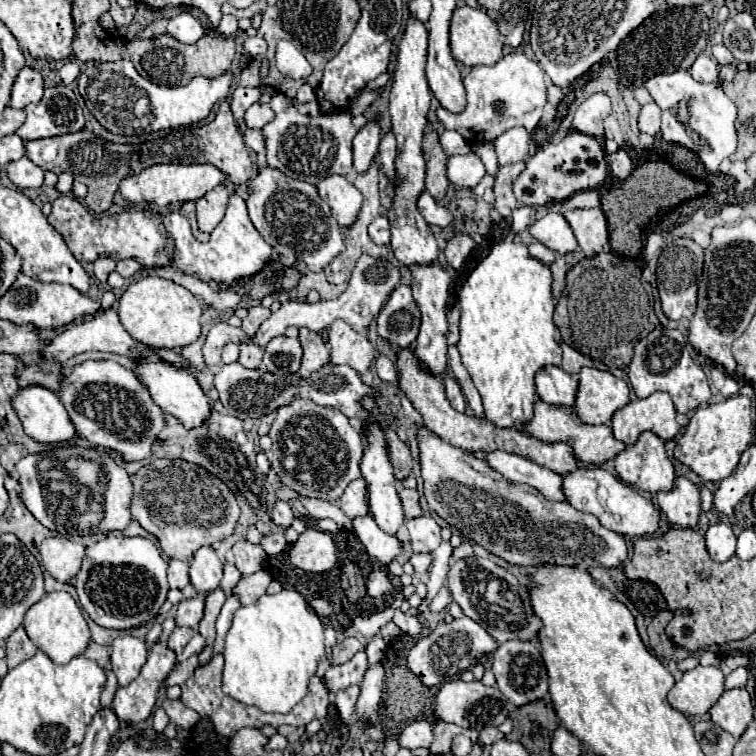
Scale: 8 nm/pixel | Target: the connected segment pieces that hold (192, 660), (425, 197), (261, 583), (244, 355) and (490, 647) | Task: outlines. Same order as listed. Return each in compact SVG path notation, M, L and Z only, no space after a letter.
M191 655L191 657L185 659L183 663L179 663L179 665L169 673L165 685L167 685L167 687L169 687L169 685L183 685L183 683L193 675L193 671L197 669L197 665L199 665L199 659L197 659L197 657L199 657L199 655Z
M423 191L423 193L419 195L419 199L417 199L417 209L419 209L419 213L423 215L423 219L425 219L429 225L447 227L447 225L453 221L451 213L449 213L443 205L439 205L427 191Z
M257 571L245 579L241 579L241 583L237 585L237 595L241 599L243 605L249 605L249 603L255 603L269 587L271 583L271 575L267 571Z
M253 343L249 345L239 345L241 355L239 355L239 363L247 369L259 369L261 367L261 359L263 359L263 349L255 347Z
M461 617L455 619L453 623L441 623L425 639L417 641L407 655L407 665L427 687L435 687L441 685L443 681L453 679L461 671L469 669L481 657L491 655L495 649L497 649L497 641L479 623L475 623L469 617Z

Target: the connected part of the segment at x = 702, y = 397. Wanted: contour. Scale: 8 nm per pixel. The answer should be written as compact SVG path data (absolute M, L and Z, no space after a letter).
M659 325L645 339L641 339L635 345L635 355L633 361L629 363L627 375L637 397L649 397L655 391L665 391L671 395L677 413L693 411L701 403L707 403L711 397L711 389L705 373L701 371L701 367L693 363L687 349L687 339L677 329L669 331Z

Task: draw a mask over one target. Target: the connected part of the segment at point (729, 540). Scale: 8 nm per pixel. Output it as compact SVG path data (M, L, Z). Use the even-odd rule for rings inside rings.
M715 523L705 533L707 551L711 559L723 563L735 555L735 533L727 523Z

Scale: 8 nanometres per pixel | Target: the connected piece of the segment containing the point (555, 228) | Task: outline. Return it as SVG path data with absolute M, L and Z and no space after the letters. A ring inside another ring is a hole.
M549 211L541 219L537 219L535 223L531 223L529 225L529 233L537 241L541 241L543 245L547 245L549 249L553 249L559 255L571 253L571 251L575 251L579 247L575 235L573 235L571 225L557 211Z

